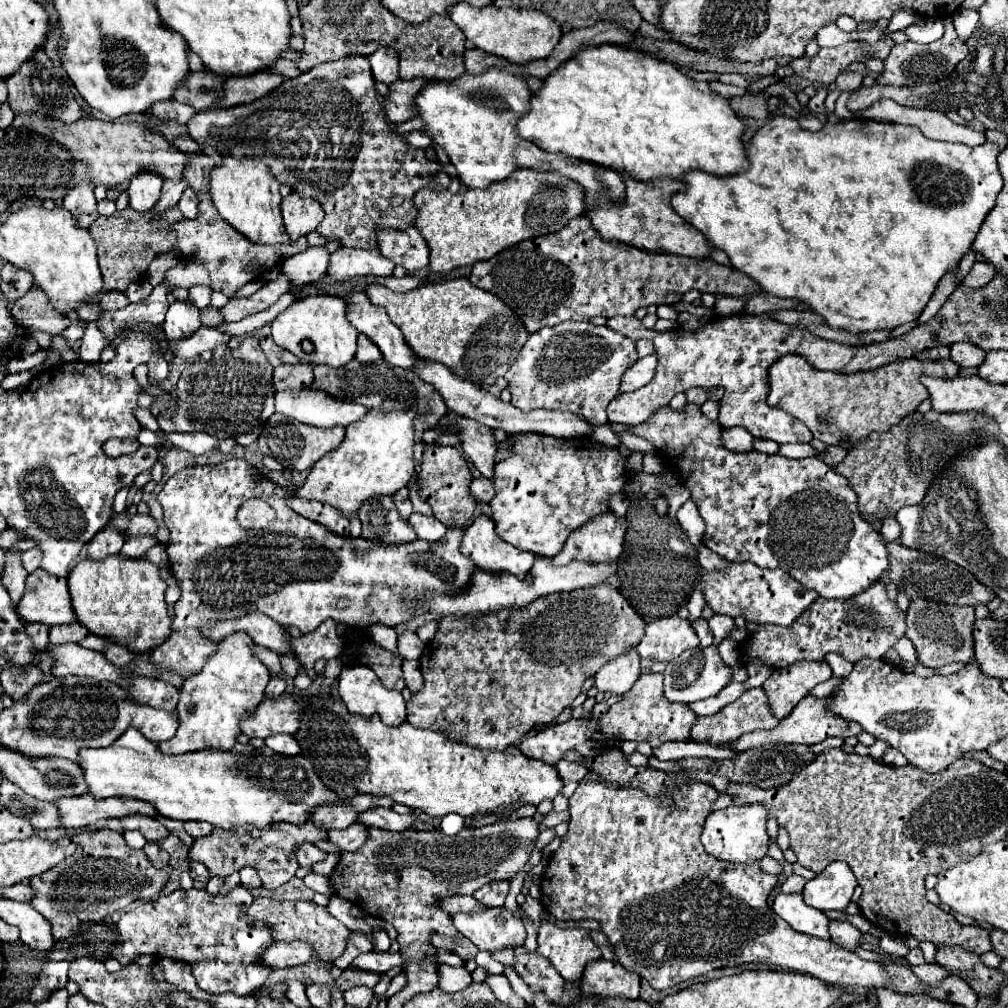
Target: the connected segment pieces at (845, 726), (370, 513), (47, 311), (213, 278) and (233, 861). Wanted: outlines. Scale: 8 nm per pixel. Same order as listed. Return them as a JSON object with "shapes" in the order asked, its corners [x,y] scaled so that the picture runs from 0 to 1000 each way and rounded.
{"shapes":[[[[798,691],[790,701],[788,705],[776,713],[772,717],[772,721],[768,721],[766,725],[748,725],[748,727],[742,727],[742,729],[736,729],[730,737],[724,737],[722,741],[730,743],[730,745],[740,745],[740,743],[746,743],[746,741],[756,741],[756,739],[770,739],[770,737],[790,737],[790,739],[808,739],[808,737],[813,737],[821,731],[843,731],[843,729],[853,729],[857,723],[847,717],[847,715],[841,715],[833,709],[827,709],[825,705],[821,705],[821,691]]],[[[389,493],[361,499],[355,511],[359,517],[359,533],[365,537],[377,537],[383,541],[413,537],[413,529],[407,519],[395,511]]],[[[32,285],[24,297],[18,297],[10,311],[14,318],[28,330],[46,328],[54,332],[54,330],[62,330],[69,322],[69,316],[65,313],[56,311],[50,305],[46,293],[36,285]]],[[[185,154],[185,156],[188,158],[188,164],[183,170],[183,178],[194,189],[198,201],[196,201],[196,213],[192,217],[179,217],[177,221],[171,223],[171,227],[175,229],[175,245],[173,247],[177,251],[181,251],[185,257],[206,267],[208,285],[212,289],[218,289],[224,295],[232,295],[238,285],[256,277],[262,269],[274,265],[280,259],[280,255],[274,249],[274,245],[266,245],[266,243],[258,243],[258,241],[250,241],[250,239],[242,237],[232,225],[228,225],[216,213],[216,209],[208,197],[208,170],[212,168],[212,164],[216,160],[206,154]]],[[[310,814],[302,816],[302,820],[290,820],[288,816],[274,816],[270,820],[264,820],[262,824],[254,820],[234,820],[234,824],[218,824],[212,822],[210,828],[202,832],[194,832],[190,838],[190,844],[187,844],[187,852],[194,852],[202,856],[208,864],[208,870],[226,870],[232,864],[238,864],[242,858],[248,858],[256,864],[260,880],[262,882],[274,882],[290,872],[290,868],[296,862],[294,856],[294,840],[300,834],[312,836],[321,834],[323,824],[317,824]]]]}

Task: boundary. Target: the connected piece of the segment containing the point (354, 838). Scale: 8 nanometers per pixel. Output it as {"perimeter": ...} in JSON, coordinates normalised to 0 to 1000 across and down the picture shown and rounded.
{"perimeter":[[[351,816],[349,820],[345,820],[341,824],[325,824],[323,834],[331,836],[337,844],[353,844],[359,840],[363,830],[365,830],[363,820],[359,816]]]}

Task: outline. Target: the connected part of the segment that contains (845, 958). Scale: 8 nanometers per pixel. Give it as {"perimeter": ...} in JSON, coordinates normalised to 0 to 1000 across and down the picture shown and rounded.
{"perimeter":[[[577,775],[565,791],[567,813],[563,826],[536,870],[536,896],[558,914],[593,914],[609,939],[611,955],[641,971],[649,981],[663,981],[702,963],[736,955],[760,955],[800,965],[825,977],[879,979],[883,969],[873,955],[857,953],[825,934],[786,924],[762,900],[762,888],[772,870],[758,866],[752,854],[742,858],[722,856],[698,844],[694,828],[710,791],[712,785],[706,779],[687,777],[687,781],[679,781],[679,801],[675,801],[673,785],[663,793],[647,793],[635,783],[607,783],[599,775]]]}

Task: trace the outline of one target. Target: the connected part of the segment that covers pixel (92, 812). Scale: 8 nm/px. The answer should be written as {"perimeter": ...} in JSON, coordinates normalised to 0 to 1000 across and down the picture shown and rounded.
{"perimeter":[[[81,789],[81,791],[63,791],[56,795],[56,801],[60,803],[60,811],[63,820],[87,820],[93,818],[97,813],[109,813],[109,811],[125,811],[125,809],[145,809],[155,811],[157,805],[135,793],[125,791],[109,791],[109,793],[97,793],[93,789]]]}

